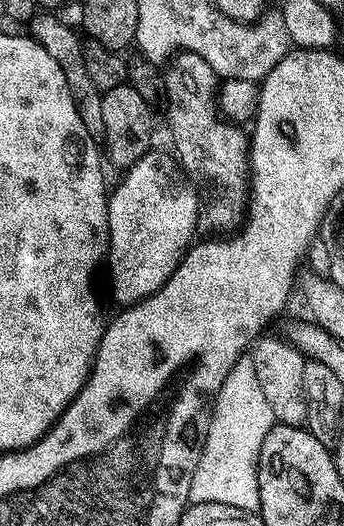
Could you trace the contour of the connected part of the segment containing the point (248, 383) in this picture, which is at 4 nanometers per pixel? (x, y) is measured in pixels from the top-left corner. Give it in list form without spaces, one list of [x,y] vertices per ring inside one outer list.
[[[244,355],[228,371],[228,379],[220,387],[218,397],[214,400],[214,418],[210,420],[206,442],[200,455],[200,463],[196,467],[196,475],[192,475],[190,501],[193,503],[224,503],[237,509],[258,509],[260,503],[260,487],[258,486],[258,460],[260,447],[264,443],[264,435],[275,424],[272,407],[268,407],[268,399],[260,388],[260,379],[256,379],[256,363],[253,356]]]

